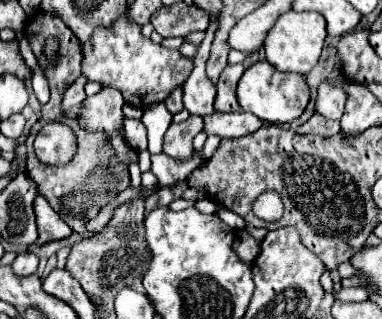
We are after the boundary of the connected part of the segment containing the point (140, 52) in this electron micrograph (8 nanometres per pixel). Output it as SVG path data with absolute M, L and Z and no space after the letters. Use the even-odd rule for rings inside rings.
M128 17L116 21L110 29L96 29L92 39L84 45L82 75L86 75L90 81L102 83L104 87L118 89L124 95L126 103L140 109L164 101L172 89L176 89L188 79L192 69L194 63L190 59L182 57L174 49L154 45Z

